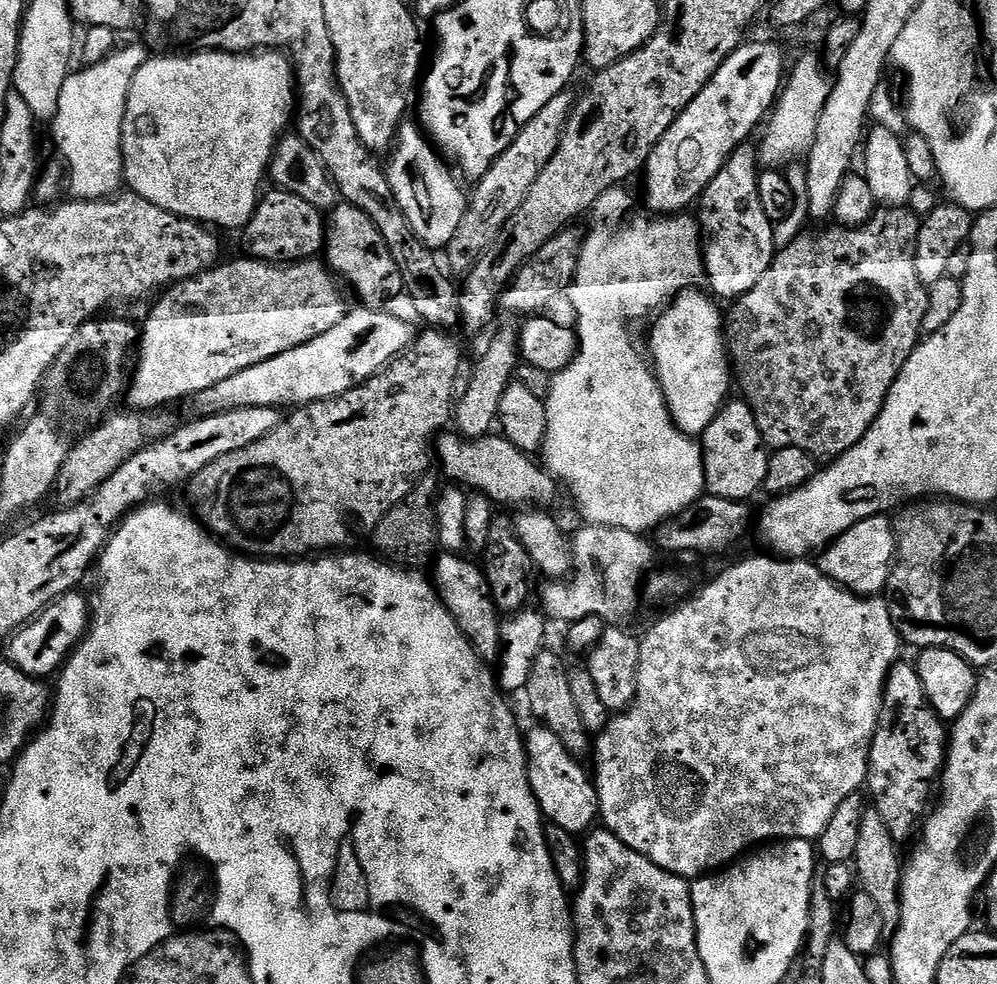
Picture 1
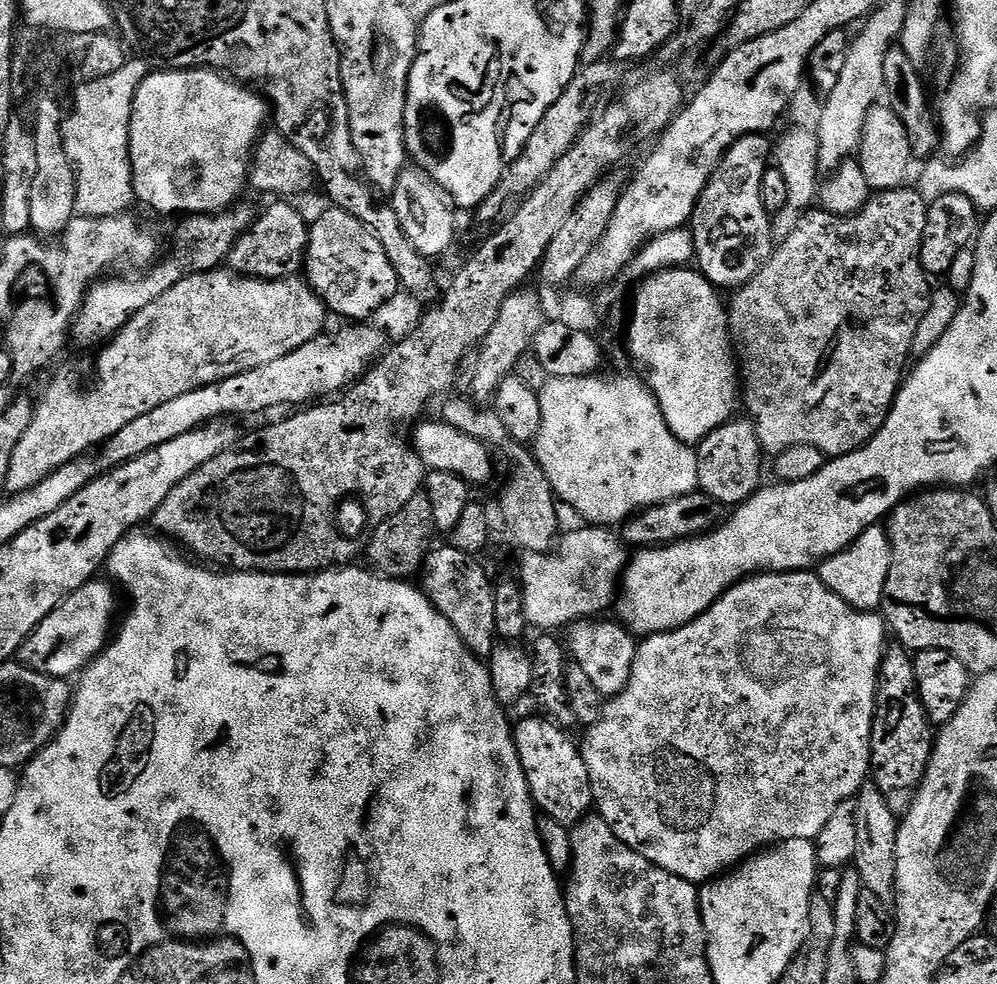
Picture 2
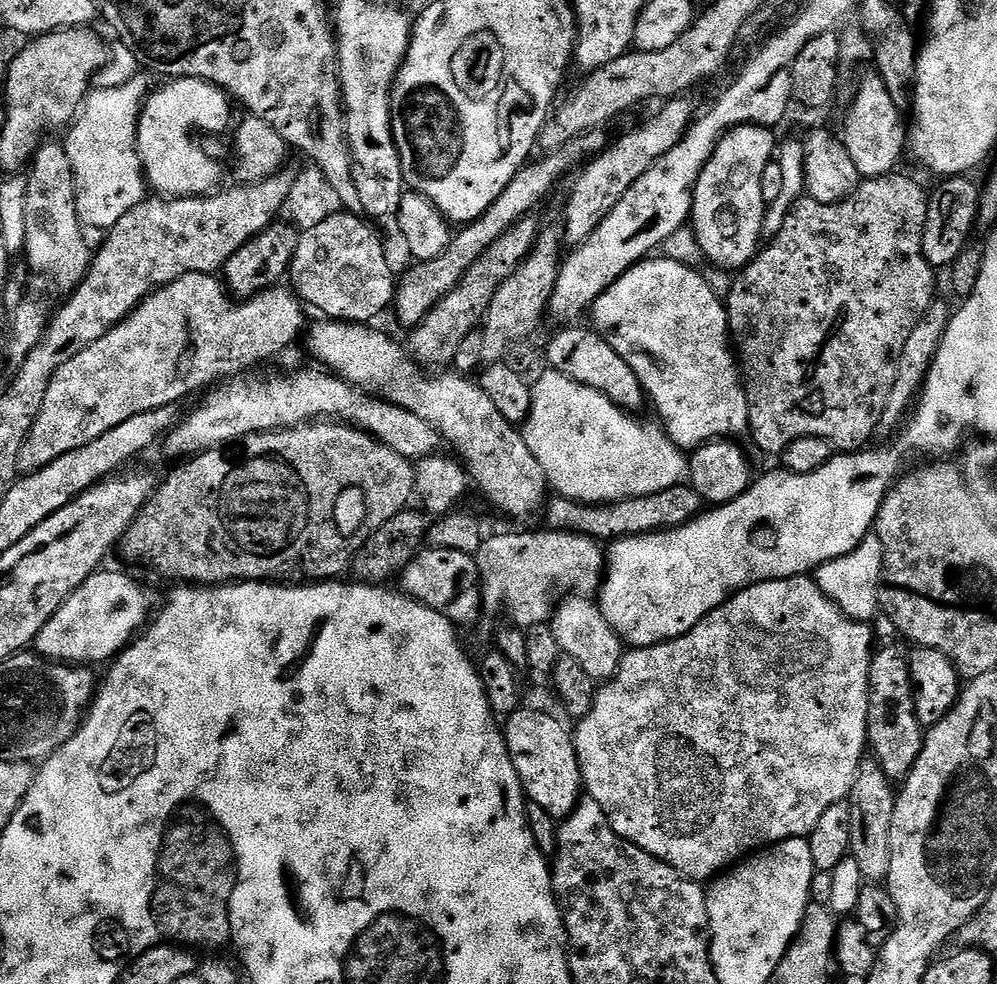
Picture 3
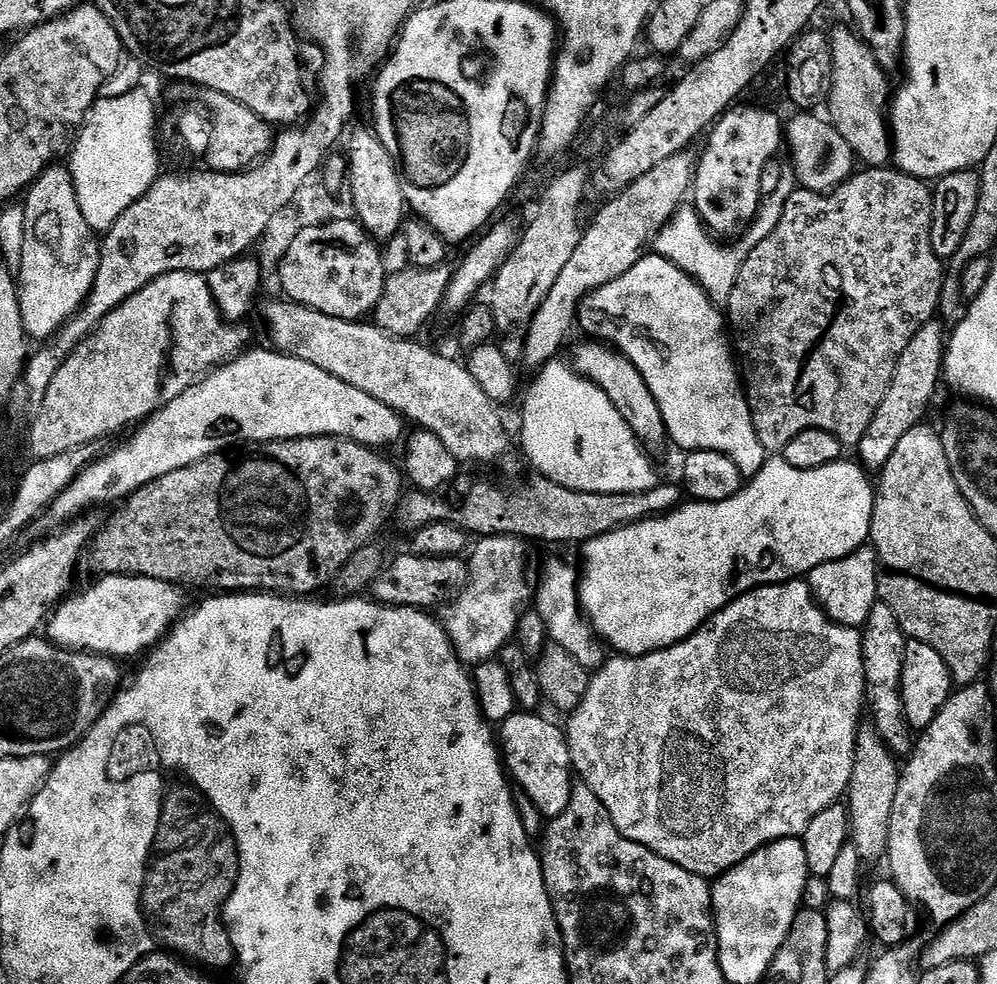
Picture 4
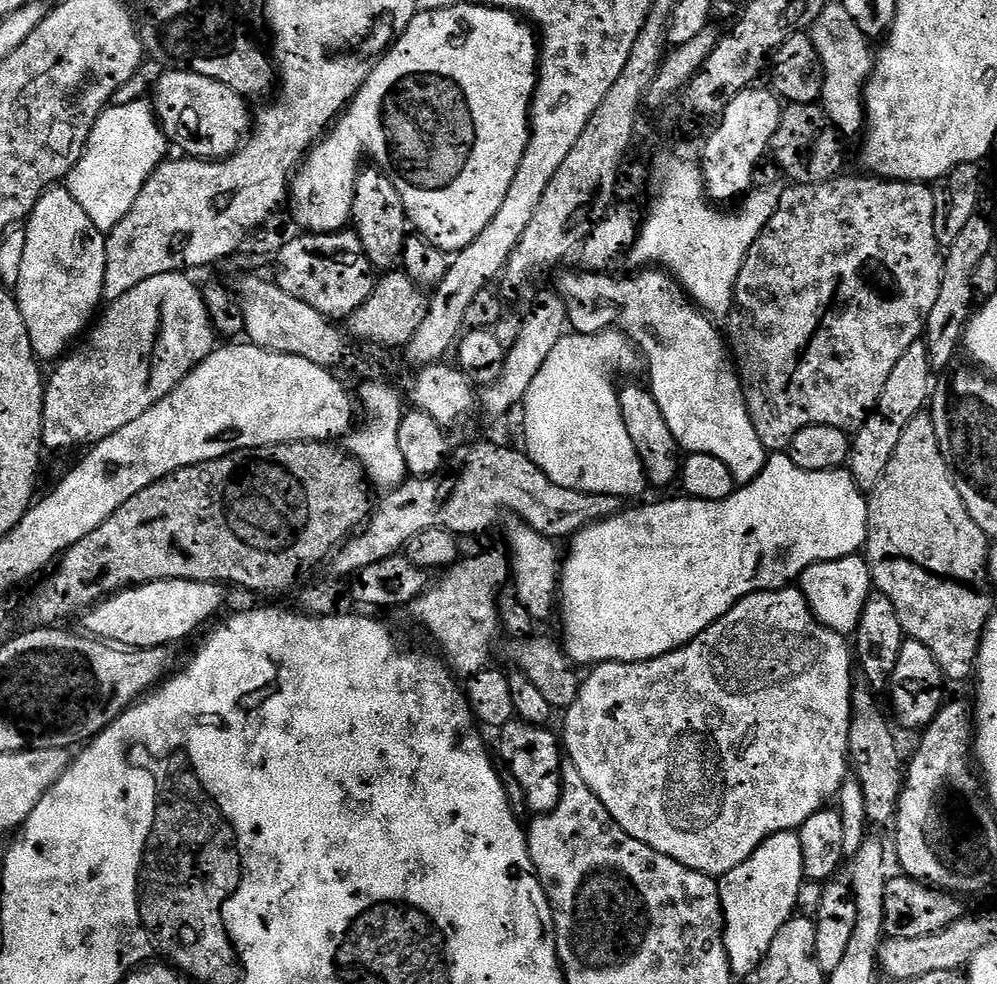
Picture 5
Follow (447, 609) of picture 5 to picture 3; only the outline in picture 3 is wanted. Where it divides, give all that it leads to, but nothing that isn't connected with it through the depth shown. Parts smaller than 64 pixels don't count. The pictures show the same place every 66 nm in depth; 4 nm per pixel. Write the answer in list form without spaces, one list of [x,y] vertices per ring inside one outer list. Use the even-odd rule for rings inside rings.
[[[500,532],[497,536],[489,535],[480,543],[476,551],[476,565],[480,571],[480,595],[485,609],[492,612],[504,612],[515,627],[530,629],[539,624],[549,623],[558,603],[558,595],[575,594],[592,598],[600,591],[606,571],[606,552],[597,541],[578,532]]]

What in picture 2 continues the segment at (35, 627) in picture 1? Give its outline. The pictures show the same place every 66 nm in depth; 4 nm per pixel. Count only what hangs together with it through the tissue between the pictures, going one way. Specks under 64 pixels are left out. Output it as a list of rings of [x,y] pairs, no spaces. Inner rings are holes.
[[[93,578],[71,592],[53,612],[46,614],[46,618],[38,622],[18,653],[23,663],[29,668],[45,672],[47,676],[65,678],[75,677],[87,668],[108,643],[113,631],[112,619],[116,616],[116,592],[111,588],[113,585],[107,579],[100,579]]]

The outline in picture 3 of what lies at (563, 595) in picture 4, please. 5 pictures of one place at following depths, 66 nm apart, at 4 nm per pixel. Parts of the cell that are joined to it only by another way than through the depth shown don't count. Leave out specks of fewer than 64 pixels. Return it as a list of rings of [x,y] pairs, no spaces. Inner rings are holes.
[[[575,594],[565,595],[557,603],[550,623],[561,653],[574,658],[574,662],[579,662],[582,670],[586,670],[586,674],[590,674],[592,680],[603,682],[614,678],[624,657],[626,645],[618,633],[606,622],[600,605],[595,599]]]

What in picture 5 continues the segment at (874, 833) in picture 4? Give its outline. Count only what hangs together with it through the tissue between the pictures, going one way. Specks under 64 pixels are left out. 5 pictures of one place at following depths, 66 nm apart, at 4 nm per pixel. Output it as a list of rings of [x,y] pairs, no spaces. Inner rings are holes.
[[[860,678],[852,685],[852,713],[850,714],[850,738],[848,739],[848,759],[854,778],[861,784],[866,802],[867,823],[891,825],[896,819],[896,804],[904,788],[906,764],[900,761],[900,748],[892,733],[894,724],[880,709],[877,693],[873,692],[868,681]]]

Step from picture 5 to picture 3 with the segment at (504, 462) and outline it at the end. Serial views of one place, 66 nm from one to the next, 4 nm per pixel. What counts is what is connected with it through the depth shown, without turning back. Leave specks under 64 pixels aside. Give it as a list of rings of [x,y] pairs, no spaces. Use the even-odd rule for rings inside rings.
[[[688,482],[670,486],[670,490],[658,490],[658,494],[626,498],[614,504],[580,504],[577,500],[553,495],[546,504],[547,527],[554,532],[578,532],[597,542],[611,542],[621,540],[624,536],[644,536],[648,532],[677,528],[699,516],[705,508],[706,501]]]

